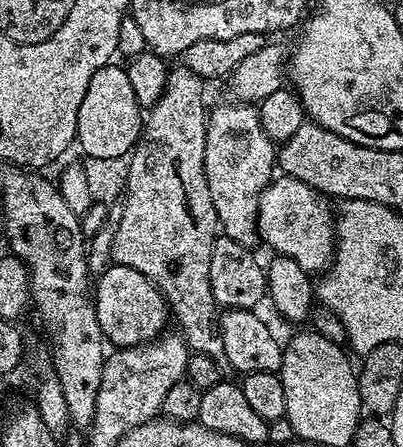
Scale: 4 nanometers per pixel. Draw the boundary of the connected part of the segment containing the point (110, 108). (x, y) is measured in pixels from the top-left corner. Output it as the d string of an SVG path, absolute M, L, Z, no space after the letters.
M112 62L106 64L97 74L93 74L93 79L89 82L89 90L85 90L85 98L81 102L81 110L77 110L77 148L83 151L84 157L93 158L121 158L128 155L139 143L140 135L143 131L144 113L133 95L133 86L129 82L129 74L126 67Z

